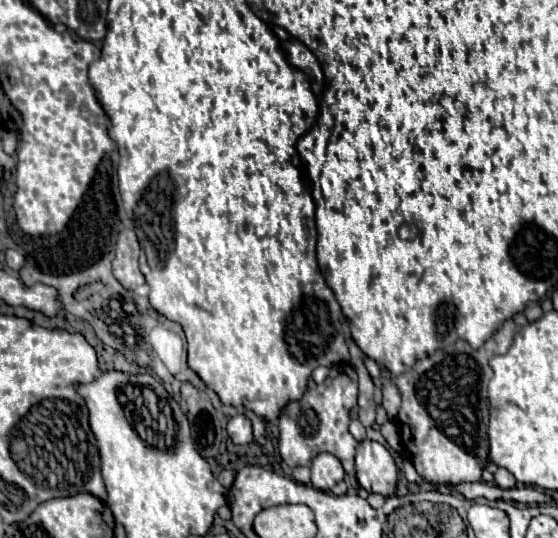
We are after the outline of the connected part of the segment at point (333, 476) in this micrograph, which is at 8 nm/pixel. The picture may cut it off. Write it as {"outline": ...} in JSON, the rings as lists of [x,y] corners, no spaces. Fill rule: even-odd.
{"outline":[[[318,453],[310,465],[312,485],[320,491],[330,491],[338,481],[344,479],[344,469],[340,459],[332,453]]]}

